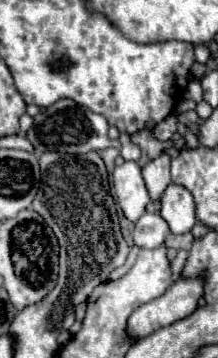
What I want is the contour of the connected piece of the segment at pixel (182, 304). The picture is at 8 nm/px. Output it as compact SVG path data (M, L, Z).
M180 278L174 282L160 298L140 306L132 312L126 324L126 338L136 342L144 336L150 336L158 328L170 326L176 320L186 318L198 306L198 298L202 296L202 282L200 280L184 280Z

